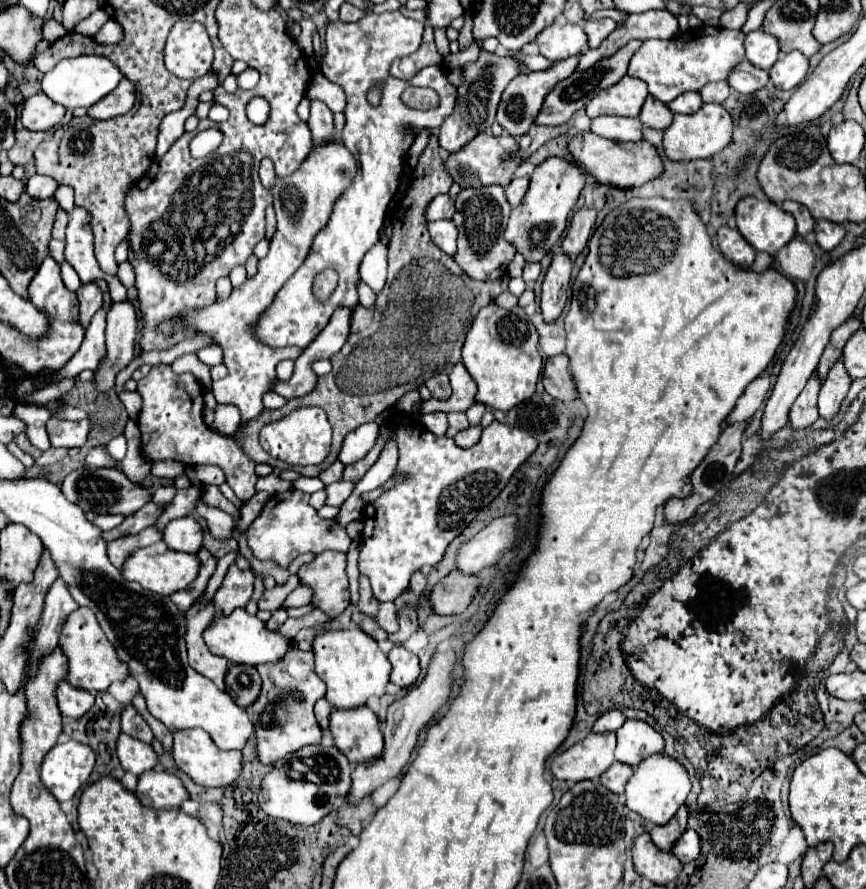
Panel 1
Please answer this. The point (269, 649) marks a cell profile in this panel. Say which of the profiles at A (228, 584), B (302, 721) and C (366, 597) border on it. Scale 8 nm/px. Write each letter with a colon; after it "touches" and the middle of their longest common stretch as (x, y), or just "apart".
A: touches (232, 612)
B: touches (276, 661)
C: apart

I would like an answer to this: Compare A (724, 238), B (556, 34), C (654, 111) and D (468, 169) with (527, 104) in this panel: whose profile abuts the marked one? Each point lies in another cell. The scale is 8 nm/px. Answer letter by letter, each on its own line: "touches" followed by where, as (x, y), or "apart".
A: apart
B: touches (566, 58)
C: apart
D: touches (510, 135)

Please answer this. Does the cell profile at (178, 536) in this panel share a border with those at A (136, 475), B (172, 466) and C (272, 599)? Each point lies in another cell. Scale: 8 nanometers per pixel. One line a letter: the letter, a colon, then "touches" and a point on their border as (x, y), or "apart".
A: apart
B: apart
C: apart

